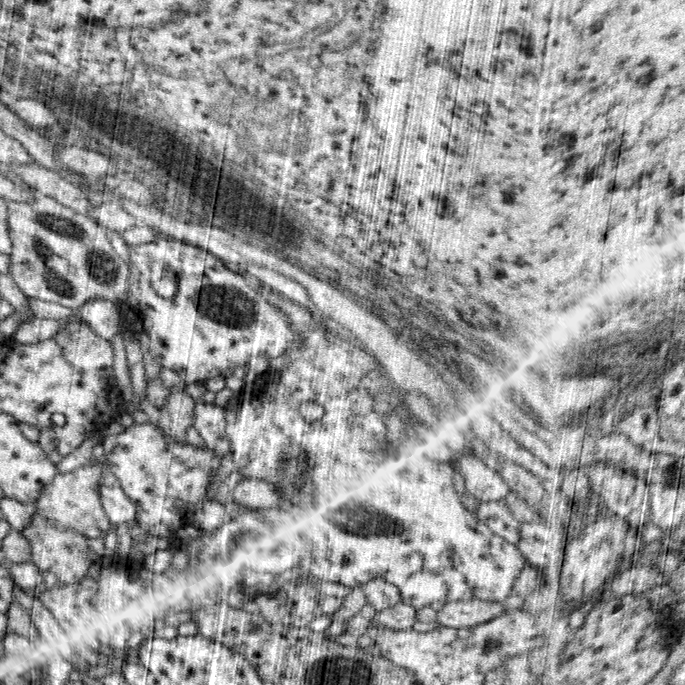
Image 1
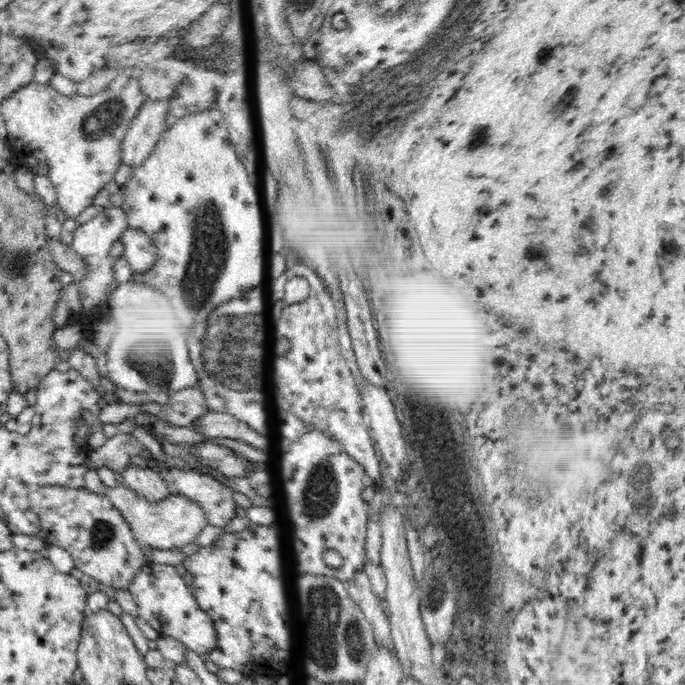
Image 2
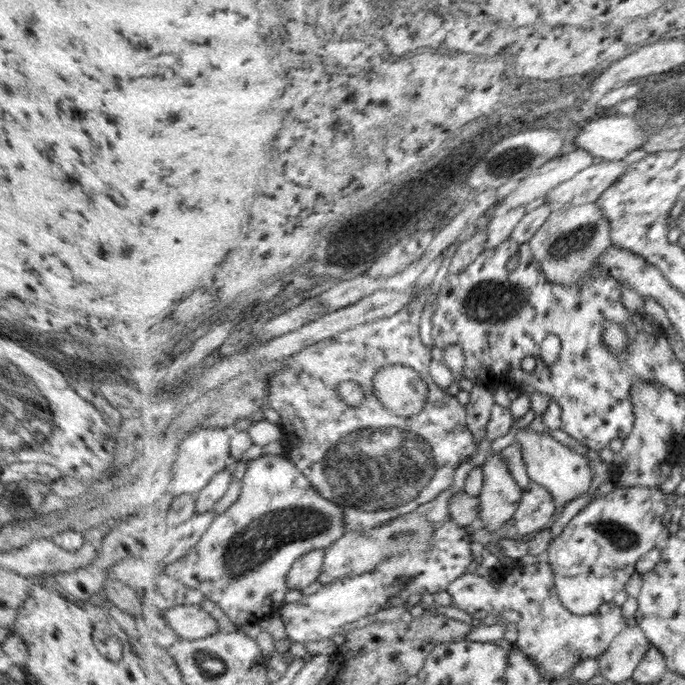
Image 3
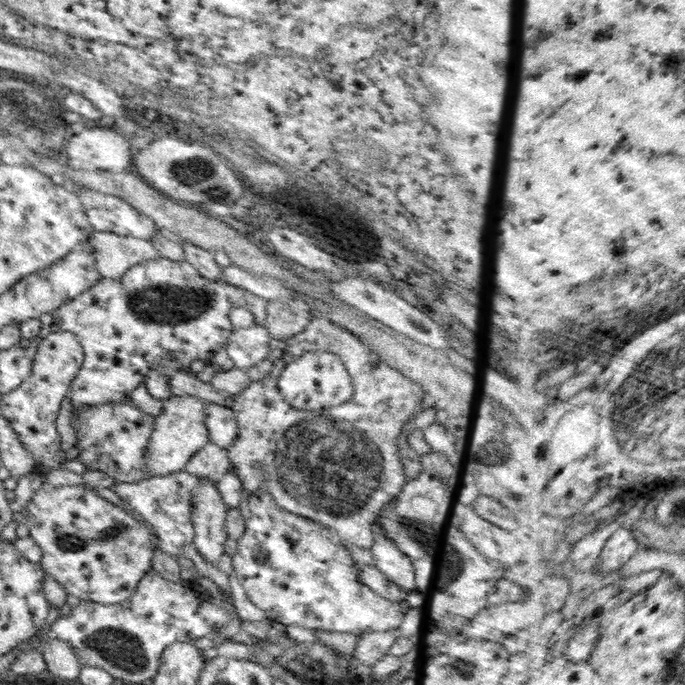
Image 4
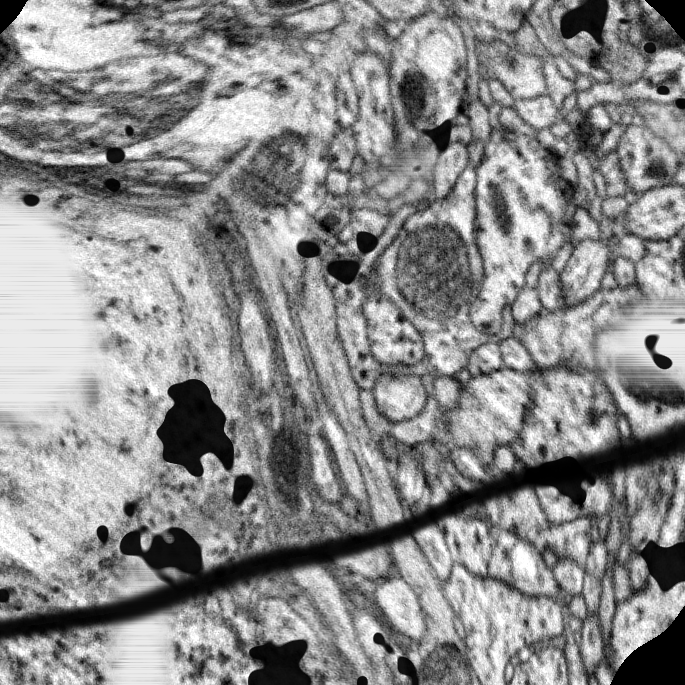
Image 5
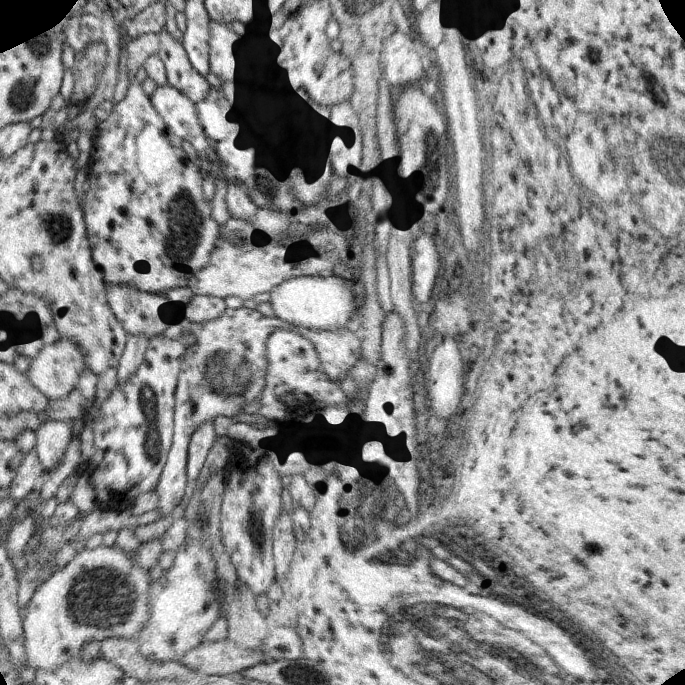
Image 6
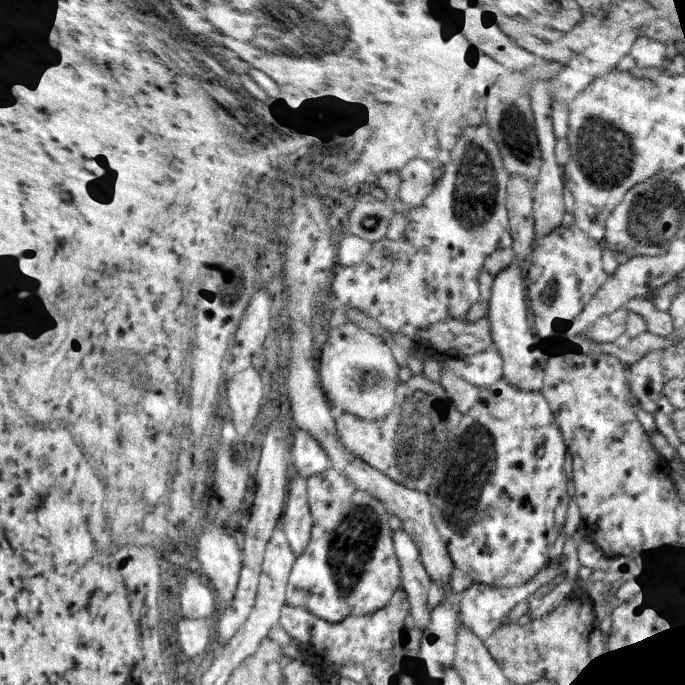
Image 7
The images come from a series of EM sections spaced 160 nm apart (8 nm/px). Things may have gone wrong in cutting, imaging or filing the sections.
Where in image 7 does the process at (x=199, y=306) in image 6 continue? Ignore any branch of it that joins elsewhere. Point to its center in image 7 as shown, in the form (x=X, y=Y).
(x=482, y=369)

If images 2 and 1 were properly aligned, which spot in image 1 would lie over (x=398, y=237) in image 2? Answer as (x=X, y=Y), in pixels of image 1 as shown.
(x=470, y=304)

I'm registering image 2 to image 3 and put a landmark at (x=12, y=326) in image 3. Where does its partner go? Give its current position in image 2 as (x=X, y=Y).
(x=463, y=41)

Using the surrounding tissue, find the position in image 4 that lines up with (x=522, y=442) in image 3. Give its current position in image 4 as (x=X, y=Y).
(x=176, y=435)

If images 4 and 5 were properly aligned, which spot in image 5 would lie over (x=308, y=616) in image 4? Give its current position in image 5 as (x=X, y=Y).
(x=549, y=174)

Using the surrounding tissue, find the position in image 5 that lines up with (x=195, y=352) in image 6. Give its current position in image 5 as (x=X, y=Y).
(x=467, y=290)

